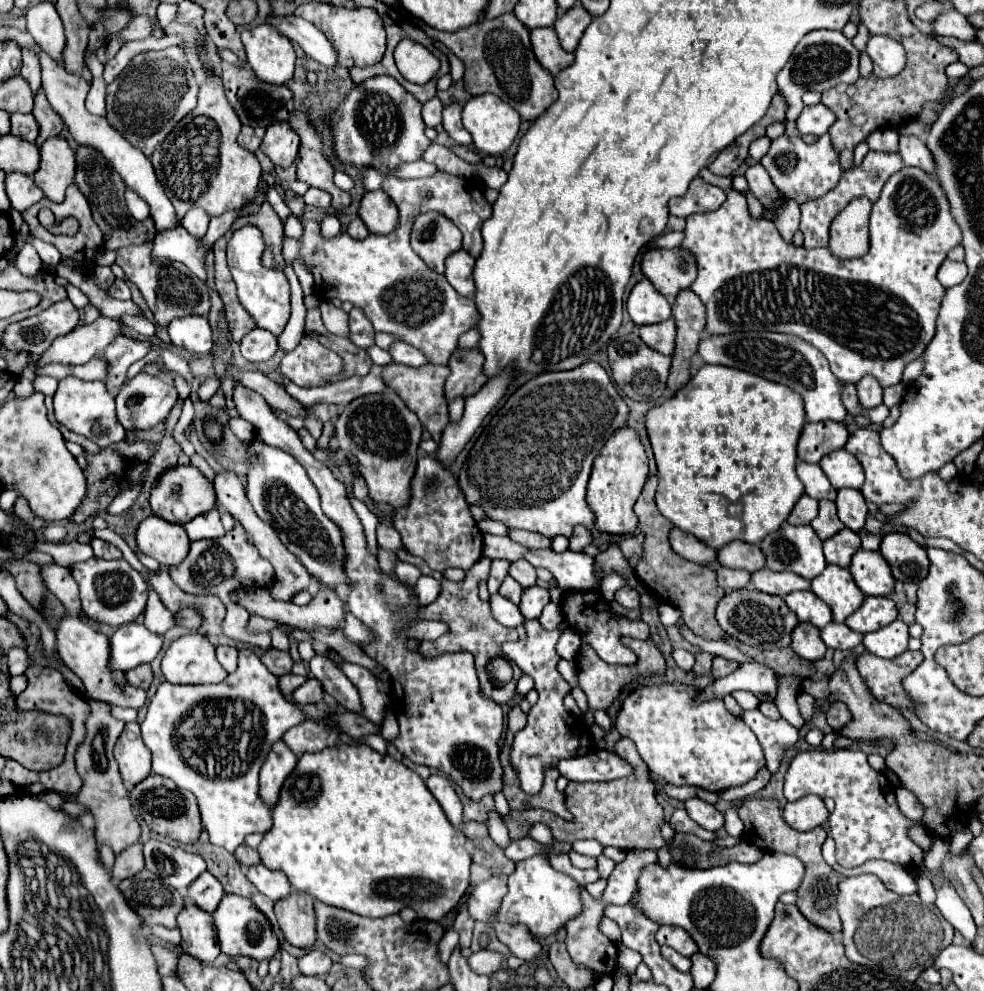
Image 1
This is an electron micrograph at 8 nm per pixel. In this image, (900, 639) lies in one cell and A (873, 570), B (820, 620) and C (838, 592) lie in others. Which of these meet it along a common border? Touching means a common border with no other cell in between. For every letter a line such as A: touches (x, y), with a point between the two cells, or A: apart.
A: apart
B: apart
C: apart

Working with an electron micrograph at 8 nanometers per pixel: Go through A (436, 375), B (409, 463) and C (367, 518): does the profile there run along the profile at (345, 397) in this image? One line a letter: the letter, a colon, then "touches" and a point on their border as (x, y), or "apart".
A: touches (382, 379)
B: touches (362, 395)
C: apart

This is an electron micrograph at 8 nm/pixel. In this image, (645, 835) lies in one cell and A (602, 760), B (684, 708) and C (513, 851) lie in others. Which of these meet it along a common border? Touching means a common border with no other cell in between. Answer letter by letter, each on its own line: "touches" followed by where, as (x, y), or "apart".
A: touches (611, 779)
B: touches (639, 755)
C: touches (520, 838)

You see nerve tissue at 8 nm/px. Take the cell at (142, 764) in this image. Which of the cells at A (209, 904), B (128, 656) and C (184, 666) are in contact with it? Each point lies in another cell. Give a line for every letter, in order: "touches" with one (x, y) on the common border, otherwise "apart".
A: apart
B: apart
C: apart

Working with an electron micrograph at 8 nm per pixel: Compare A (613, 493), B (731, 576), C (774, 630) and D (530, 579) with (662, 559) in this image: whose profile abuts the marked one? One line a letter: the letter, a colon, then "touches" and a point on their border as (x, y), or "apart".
A: touches (636, 500)
B: touches (718, 584)
C: touches (716, 618)
D: apart

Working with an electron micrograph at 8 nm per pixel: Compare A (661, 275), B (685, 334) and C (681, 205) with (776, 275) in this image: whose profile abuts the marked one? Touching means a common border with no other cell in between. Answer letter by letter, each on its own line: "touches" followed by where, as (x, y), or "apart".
A: touches (696, 262)
B: touches (704, 307)
C: touches (710, 210)

